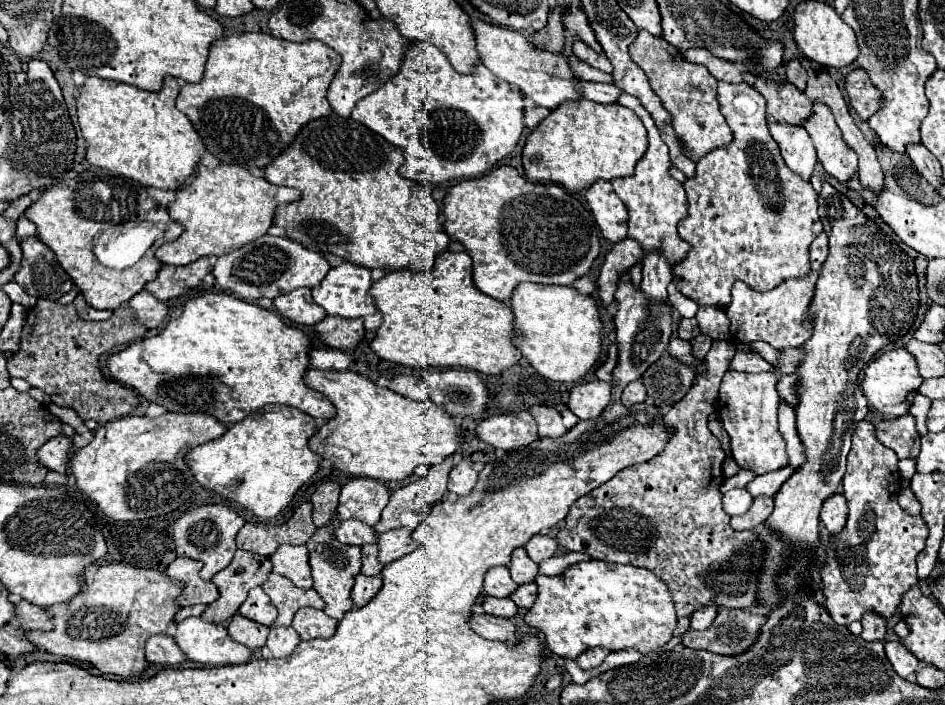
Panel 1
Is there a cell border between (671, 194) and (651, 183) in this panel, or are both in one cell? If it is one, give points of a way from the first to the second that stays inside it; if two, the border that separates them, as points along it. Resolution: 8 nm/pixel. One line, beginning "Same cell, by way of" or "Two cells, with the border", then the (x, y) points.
Same cell, by way of (661, 189)

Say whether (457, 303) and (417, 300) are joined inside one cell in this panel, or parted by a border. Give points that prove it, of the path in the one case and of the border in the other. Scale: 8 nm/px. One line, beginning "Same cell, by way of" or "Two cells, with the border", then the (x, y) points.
Same cell, by way of (437, 299)

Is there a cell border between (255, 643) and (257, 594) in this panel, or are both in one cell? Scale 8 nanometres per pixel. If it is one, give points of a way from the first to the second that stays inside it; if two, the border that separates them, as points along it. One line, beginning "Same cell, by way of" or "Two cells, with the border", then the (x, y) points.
Two cells, with the border (238, 614), (242, 614), (244, 617), (247, 617), (248, 619), (251, 619), (252, 621), (260, 623), (260, 625), (265, 625), (269, 628)

